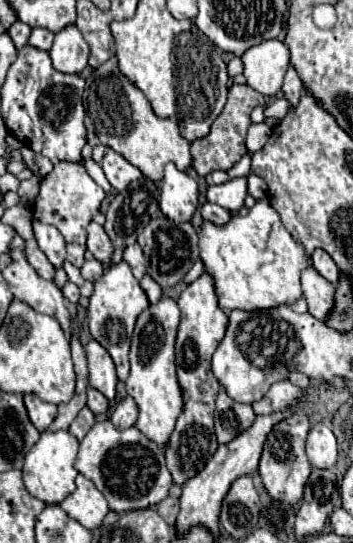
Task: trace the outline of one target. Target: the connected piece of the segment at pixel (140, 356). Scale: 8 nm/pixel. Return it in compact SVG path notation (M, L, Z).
M161 296L157 304L151 304L147 310L141 312L137 318L135 334L131 340L131 372L125 382L127 394L137 402L139 406L139 418L135 426L153 442L157 442L161 448L165 448L165 442L169 440L175 422L181 414L181 388L177 386L177 374L175 374L175 336L179 326L179 308L177 302L171 296Z

